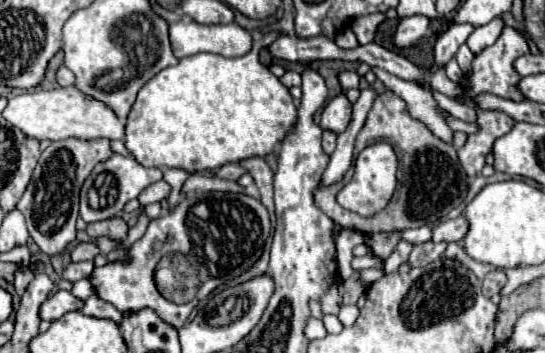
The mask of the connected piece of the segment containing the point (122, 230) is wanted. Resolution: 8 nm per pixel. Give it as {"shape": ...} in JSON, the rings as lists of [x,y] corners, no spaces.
{"shape":[[[120,216],[108,218],[108,220],[100,220],[100,222],[92,222],[86,228],[90,238],[98,238],[98,236],[112,236],[116,240],[124,240],[128,234],[128,224],[126,220],[122,220]]]}

